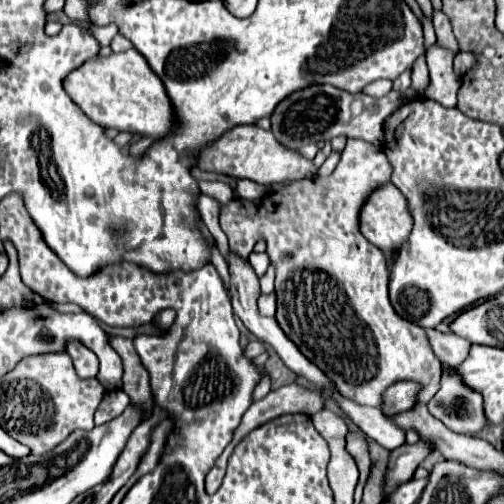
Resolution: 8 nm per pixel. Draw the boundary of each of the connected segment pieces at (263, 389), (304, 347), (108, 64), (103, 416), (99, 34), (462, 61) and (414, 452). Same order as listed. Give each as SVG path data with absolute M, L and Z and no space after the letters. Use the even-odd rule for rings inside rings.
M262 373L260 382L253 391L253 400L257 401L264 398L271 391L271 381L267 374Z
M350 138L344 152L342 152L342 160L340 164L336 166L336 170L326 176L326 178L314 178L314 180L302 180L302 182L292 182L276 192L268 192L266 196L258 198L258 200L244 200L244 198L234 198L228 206L222 208L220 212L220 226L224 230L224 234L228 236L230 240L230 248L254 248L254 244L258 240L266 240L266 254L270 258L270 264L274 266L276 270L276 322L278 326L282 328L282 332L298 346L298 350L310 360L314 362L338 388L338 392L360 404L360 406L378 406L378 400L382 396L382 392L398 382L398 380L418 380L420 384L424 384L422 388L422 396L418 396L418 404L428 404L428 400L438 392L440 388L440 376L442 376L442 366L438 364L438 360L434 360L434 354L430 352L430 346L428 346L428 340L426 340L426 332L424 328L418 328L416 324L410 324L406 320L402 320L390 300L388 300L388 266L386 266L386 258L384 258L384 252L378 250L374 244L370 244L358 230L358 214L360 214L360 208L362 204L366 202L366 196L370 196L372 188L378 188L386 182L390 182L390 164L388 164L388 158L384 154L384 150L376 144L370 144L370 142L364 142L364 140L358 140L358 138Z
M134 48L86 60L64 78L62 86L82 112L104 128L114 126L118 130L132 130L158 140L158 136L166 136L174 126L170 100L162 88L162 82L158 82L158 76Z
M112 390L104 396L104 400L100 402L96 414L94 414L94 424L96 426L102 426L114 418L118 418L124 408L128 406L128 396L122 392L122 390Z
M91 24L88 31L98 40L102 46L109 46L112 39L118 35L118 27L115 24L99 27Z
M460 52L460 54L456 54L456 58L454 58L454 72L456 72L458 76L462 76L462 72L466 72L472 64L474 64L474 54L464 54L464 52Z
M418 440L416 444L404 444L390 452L388 472L386 472L386 496L396 488L412 478L418 464L432 452L432 444L426 440Z

